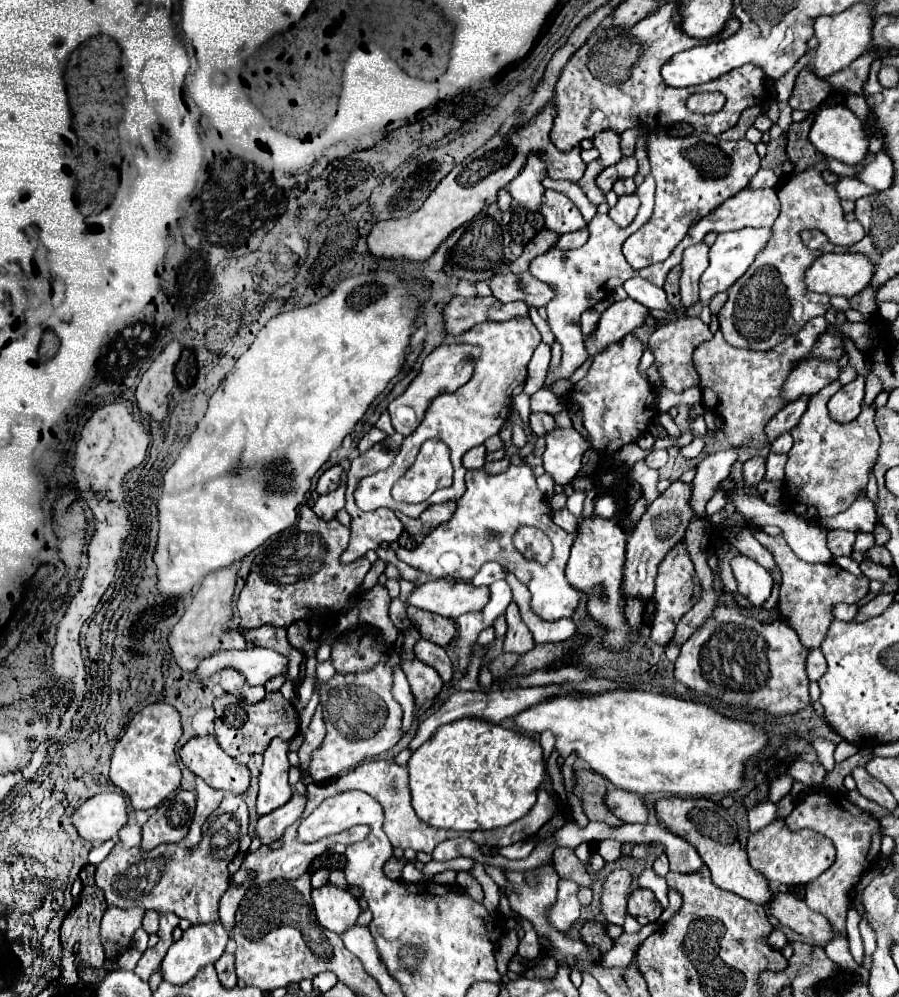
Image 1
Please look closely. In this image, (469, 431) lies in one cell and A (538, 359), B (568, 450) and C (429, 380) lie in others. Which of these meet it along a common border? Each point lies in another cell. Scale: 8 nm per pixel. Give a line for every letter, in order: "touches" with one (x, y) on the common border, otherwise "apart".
A: touches (529, 361)
B: apart
C: touches (455, 389)

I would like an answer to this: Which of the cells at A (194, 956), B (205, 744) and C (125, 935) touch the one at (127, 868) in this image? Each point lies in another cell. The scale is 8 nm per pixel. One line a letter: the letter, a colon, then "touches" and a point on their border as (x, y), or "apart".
A: touches (205, 923)
B: touches (233, 793)
C: touches (128, 908)

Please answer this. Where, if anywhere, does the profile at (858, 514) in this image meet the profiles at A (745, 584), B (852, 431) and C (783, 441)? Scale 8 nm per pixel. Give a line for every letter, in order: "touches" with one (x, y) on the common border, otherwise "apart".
A: apart
B: touches (845, 509)
C: apart

